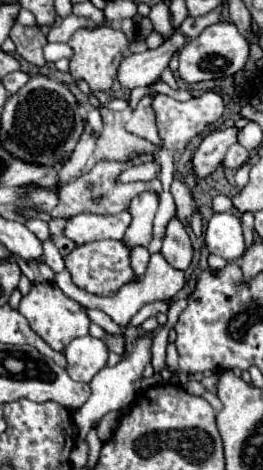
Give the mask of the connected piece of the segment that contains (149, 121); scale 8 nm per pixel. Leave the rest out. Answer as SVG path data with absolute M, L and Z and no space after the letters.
M146 95L138 103L136 111L132 113L132 119L126 123L126 129L136 135L136 137L144 137L144 139L148 139L154 145L160 145L160 137L158 137L158 131L156 131L156 125L154 125L150 99L152 99L152 95Z

